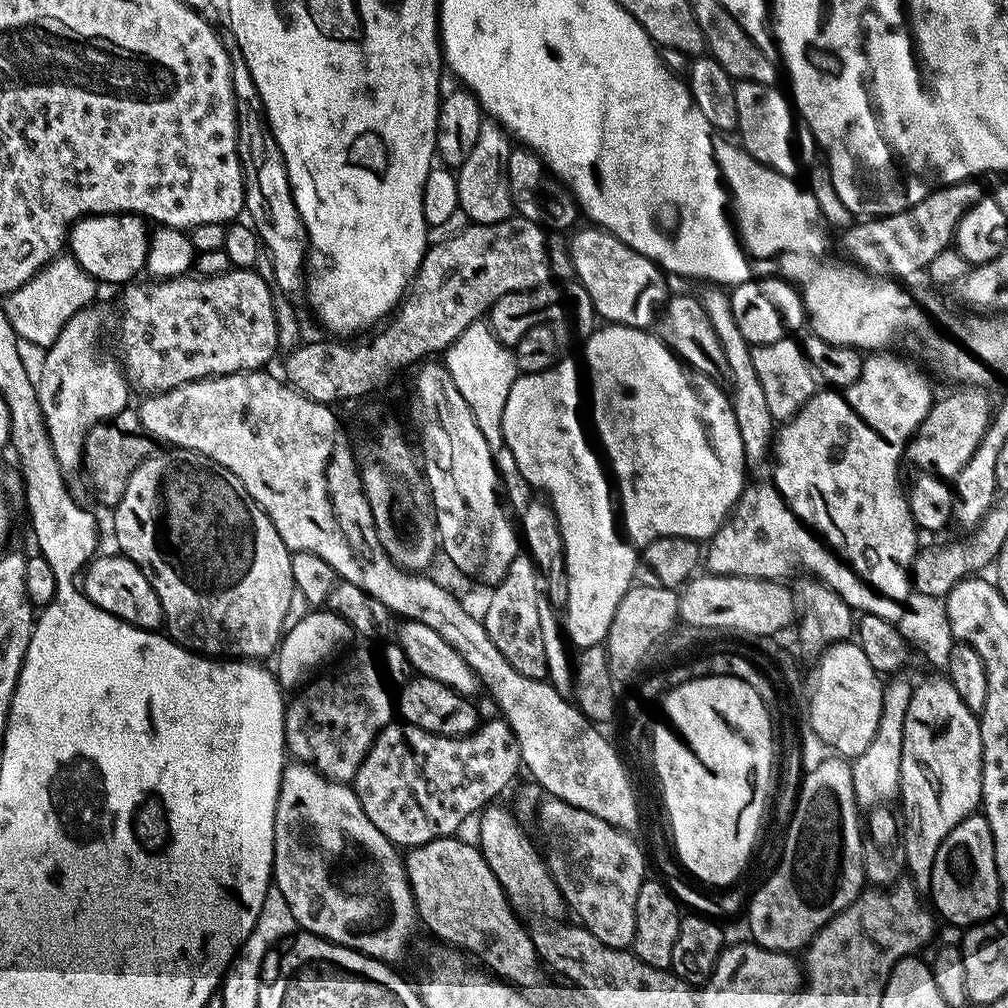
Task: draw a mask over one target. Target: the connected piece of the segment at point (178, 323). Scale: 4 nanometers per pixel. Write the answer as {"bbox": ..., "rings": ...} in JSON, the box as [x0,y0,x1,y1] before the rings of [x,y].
{"bbox":[119,270,277,394],"rings":[[[229,270],[220,276],[203,278],[189,274],[177,276],[175,280],[153,279],[148,282],[152,284],[140,283],[125,287],[120,300],[119,359],[133,389],[155,394],[195,380],[207,380],[210,376],[254,372],[263,369],[272,355],[277,355],[274,292],[255,270]]]}

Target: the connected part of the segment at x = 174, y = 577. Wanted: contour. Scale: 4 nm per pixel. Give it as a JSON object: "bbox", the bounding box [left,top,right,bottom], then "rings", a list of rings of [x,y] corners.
{"bbox":[111,451,296,662],"rings":[[[164,451],[168,452],[162,453],[161,456],[160,453],[154,454],[146,462],[142,462],[142,466],[138,466],[138,470],[134,470],[122,498],[111,509],[112,532],[116,535],[117,546],[120,547],[117,549],[128,559],[134,561],[142,570],[142,574],[146,574],[146,582],[150,582],[150,586],[154,586],[154,594],[158,594],[158,602],[162,602],[167,635],[177,644],[213,658],[223,657],[227,653],[224,651],[227,650],[229,644],[236,651],[233,653],[237,657],[251,658],[256,662],[263,661],[265,659],[263,656],[270,655],[269,657],[271,657],[277,651],[286,631],[284,626],[286,614],[290,610],[291,594],[296,590],[290,574],[292,552],[286,546],[286,542],[282,542],[274,522],[270,522],[270,518],[257,506],[254,498],[250,498],[246,486],[242,486],[242,482],[238,478],[234,478],[234,474],[230,474],[230,470],[218,466],[213,460],[197,452]]]}

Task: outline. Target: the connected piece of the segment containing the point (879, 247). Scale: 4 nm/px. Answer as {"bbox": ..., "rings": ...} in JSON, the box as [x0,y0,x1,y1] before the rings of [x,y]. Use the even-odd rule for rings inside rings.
{"bbox":[840,179,982,282],"rings":[[[970,179],[961,180],[958,184],[936,186],[929,191],[926,198],[922,198],[922,202],[911,204],[906,210],[895,212],[892,216],[861,219],[853,228],[848,228],[841,234],[840,248],[845,252],[843,255],[857,268],[863,268],[877,278],[895,278],[904,282],[907,281],[907,276],[923,273],[931,266],[938,254],[950,247],[956,235],[958,222],[980,201],[982,189],[976,184],[979,183],[975,179]]]}

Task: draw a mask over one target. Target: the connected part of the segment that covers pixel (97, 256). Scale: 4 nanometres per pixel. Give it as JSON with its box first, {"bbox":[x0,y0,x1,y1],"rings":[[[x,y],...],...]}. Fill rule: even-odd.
{"bbox":[70,214,149,286],"rings":[[[135,214],[85,216],[70,229],[70,254],[97,282],[124,286],[145,271],[149,239],[149,225]]]}

